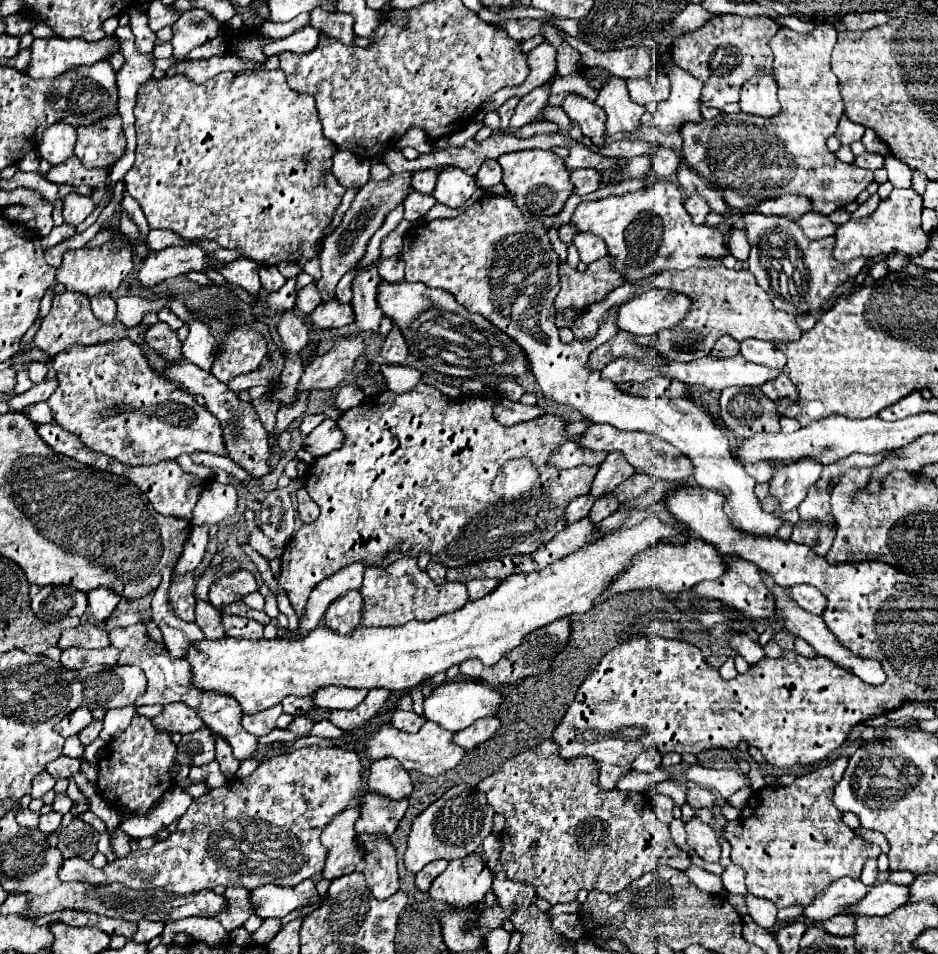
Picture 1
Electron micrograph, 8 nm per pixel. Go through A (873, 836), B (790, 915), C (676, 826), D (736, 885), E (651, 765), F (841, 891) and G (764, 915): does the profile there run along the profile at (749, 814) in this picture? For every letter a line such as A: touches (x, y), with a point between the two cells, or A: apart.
A: touches (868, 840)
B: touches (791, 905)
C: apart
D: touches (745, 874)
E: apart
F: touches (829, 885)
G: touches (764, 899)

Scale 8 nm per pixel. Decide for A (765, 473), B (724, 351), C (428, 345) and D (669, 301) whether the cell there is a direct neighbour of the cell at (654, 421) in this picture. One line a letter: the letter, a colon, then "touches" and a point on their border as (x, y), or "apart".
A: touches (749, 474)
B: apart
C: touches (476, 313)
D: touches (615, 319)

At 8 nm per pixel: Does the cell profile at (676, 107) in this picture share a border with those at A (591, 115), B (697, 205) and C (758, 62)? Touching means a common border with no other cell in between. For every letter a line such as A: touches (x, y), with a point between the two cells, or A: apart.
A: apart
B: apart
C: touches (693, 76)

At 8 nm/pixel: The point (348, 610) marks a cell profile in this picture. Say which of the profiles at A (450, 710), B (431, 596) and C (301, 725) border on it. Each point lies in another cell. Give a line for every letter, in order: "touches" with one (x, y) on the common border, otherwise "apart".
A: apart
B: touches (361, 606)
C: apart

